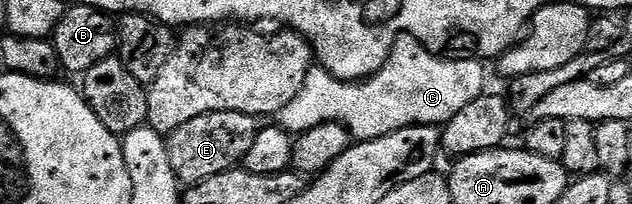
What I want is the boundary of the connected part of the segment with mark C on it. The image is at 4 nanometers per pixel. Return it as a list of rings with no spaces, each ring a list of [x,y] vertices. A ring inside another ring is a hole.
[[[403,33],[395,38],[386,64],[369,79],[338,79],[321,65],[311,66],[301,89],[277,112],[276,123],[291,133],[310,129],[312,125],[320,123],[342,123],[358,141],[391,135],[394,131],[414,127],[418,123],[445,125],[452,117],[456,117],[456,113],[460,113],[460,109],[464,109],[464,105],[468,105],[468,101],[476,101],[476,97],[487,90],[486,71],[481,66],[485,67],[474,57],[443,57],[431,51],[421,38]]]

